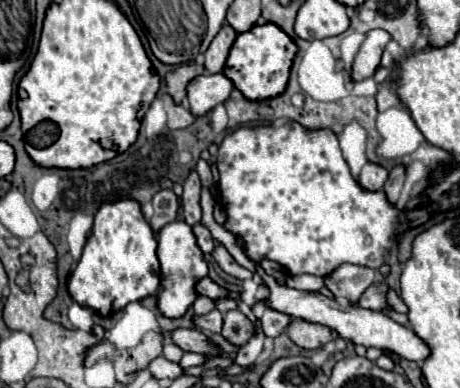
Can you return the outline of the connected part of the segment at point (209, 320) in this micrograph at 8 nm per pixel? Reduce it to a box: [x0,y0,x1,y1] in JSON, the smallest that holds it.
[191,310,223,332]

